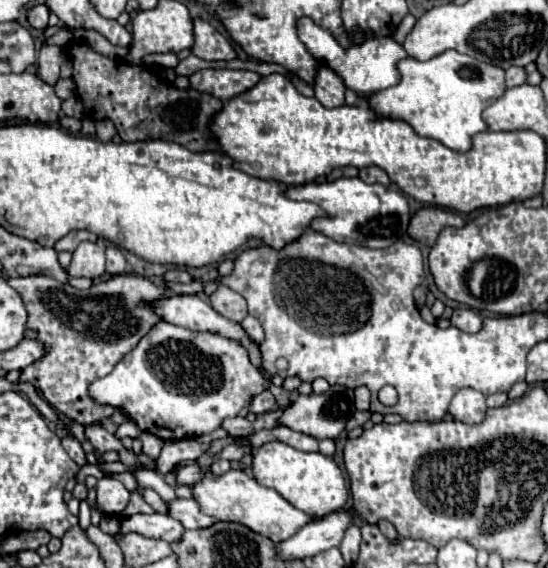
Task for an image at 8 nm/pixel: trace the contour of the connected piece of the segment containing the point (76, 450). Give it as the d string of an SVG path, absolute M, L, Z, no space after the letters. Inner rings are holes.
M64 437L64 439L62 439L62 445L64 445L66 453L72 457L72 461L80 463L80 467L86 465L86 453L84 453L80 441L76 441L74 437Z

